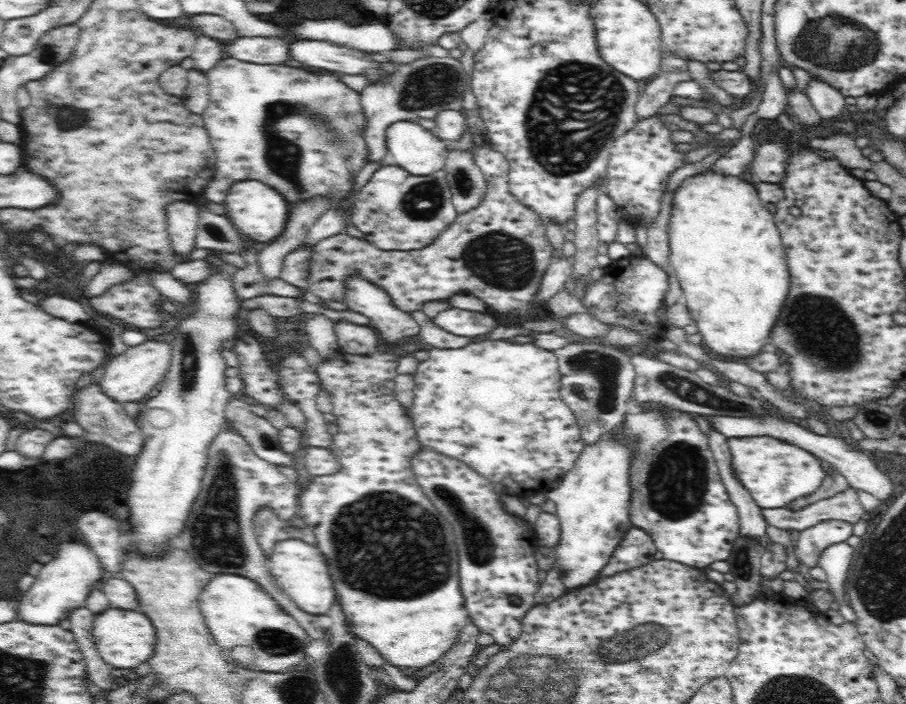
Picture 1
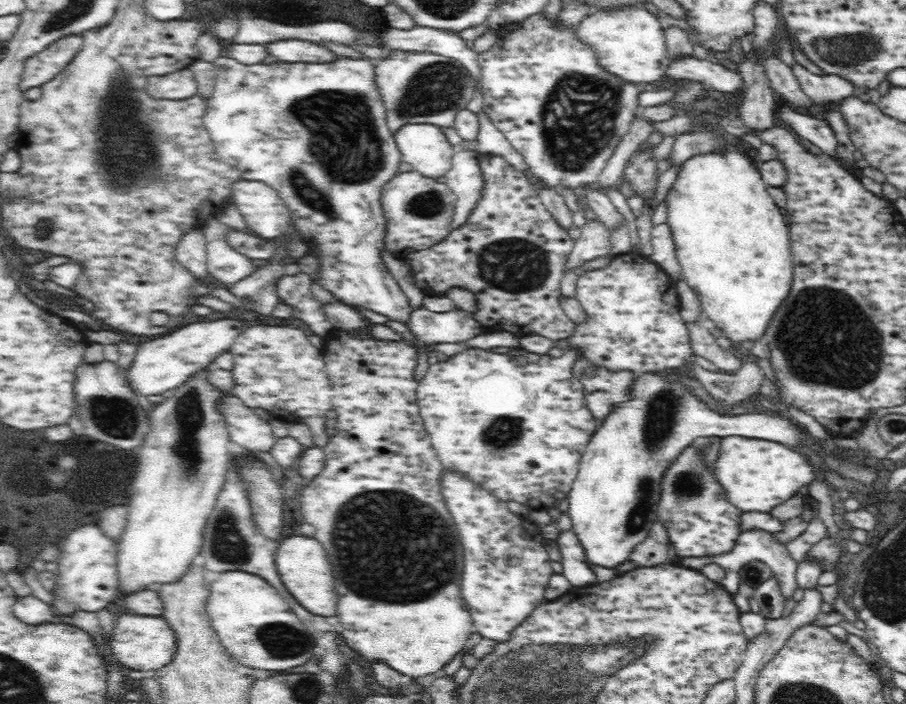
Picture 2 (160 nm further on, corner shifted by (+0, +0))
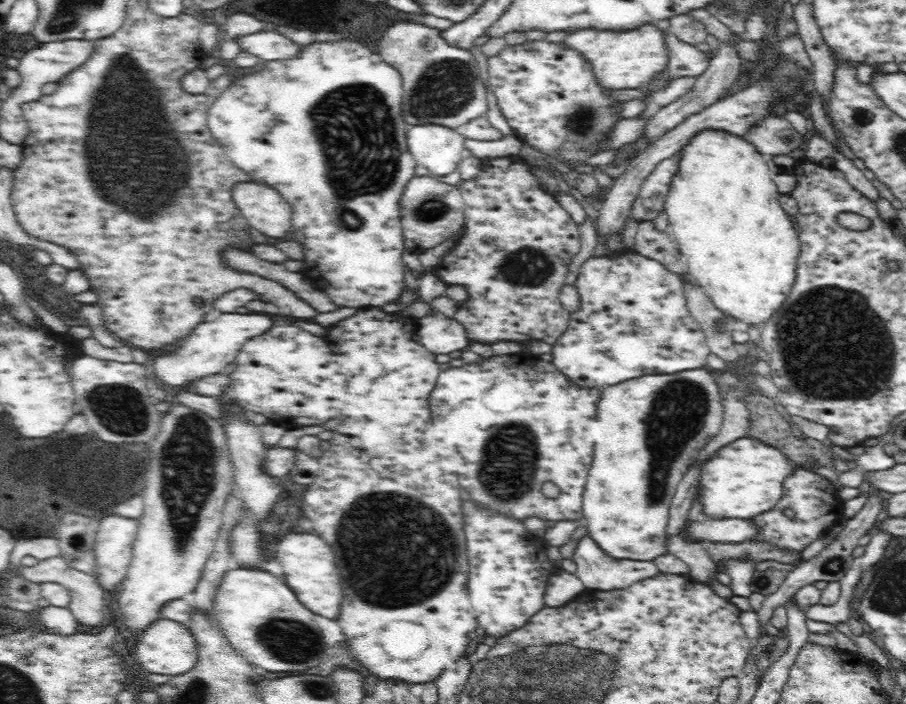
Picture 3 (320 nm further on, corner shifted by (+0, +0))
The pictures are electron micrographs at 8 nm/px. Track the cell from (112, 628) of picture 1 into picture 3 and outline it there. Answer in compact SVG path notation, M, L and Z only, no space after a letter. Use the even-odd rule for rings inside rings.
M169 619L153 621L136 642L136 658L151 674L176 676L188 672L197 664L197 644L186 624Z

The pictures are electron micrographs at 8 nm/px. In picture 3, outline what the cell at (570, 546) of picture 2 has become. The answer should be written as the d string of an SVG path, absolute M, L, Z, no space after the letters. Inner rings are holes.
M584 537L580 540L574 562L578 566L578 572L574 575L578 577L587 589L599 591L613 591L616 589L625 589L629 585L636 584L640 580L648 580L649 577L655 577L660 573L660 569L654 561L614 559L613 556L606 555L592 537Z

